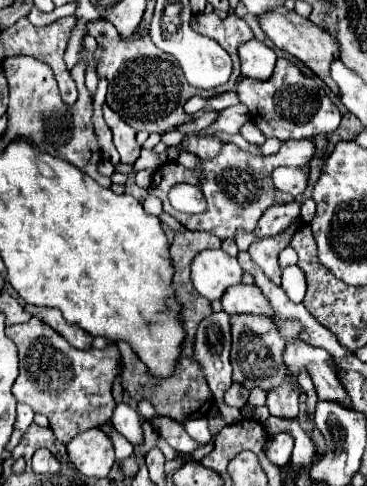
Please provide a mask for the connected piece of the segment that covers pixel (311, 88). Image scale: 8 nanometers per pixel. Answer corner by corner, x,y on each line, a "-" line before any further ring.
277,59
274,67
274,73
270,79
260,81
260,79
250,79
250,77
242,77
238,87
236,87
238,99
240,103
244,103
250,109
250,121
264,133
264,137
276,137
280,141
288,141
288,139
304,139
308,135
320,135
320,133
332,133
338,129
340,125
340,111
338,107
332,103
332,99
328,97
328,93
324,91
324,87
302,75
302,71
288,59

